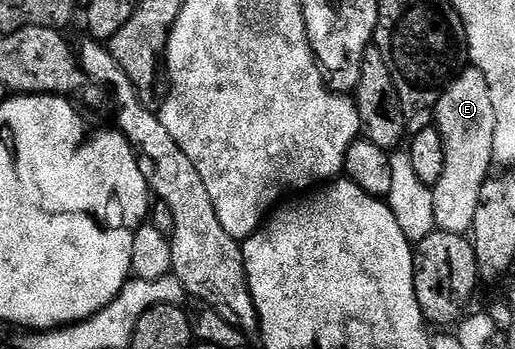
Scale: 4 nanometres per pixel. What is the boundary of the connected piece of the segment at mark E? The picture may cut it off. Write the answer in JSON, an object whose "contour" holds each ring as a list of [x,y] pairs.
{"contour":[[[465,68],[458,73],[439,100],[435,125],[443,136],[443,148],[447,156],[447,164],[443,164],[443,176],[439,176],[432,187],[435,224],[443,232],[468,235],[473,229],[483,184],[495,166],[495,108],[491,104],[491,88],[487,88],[487,76],[483,71]]]}

